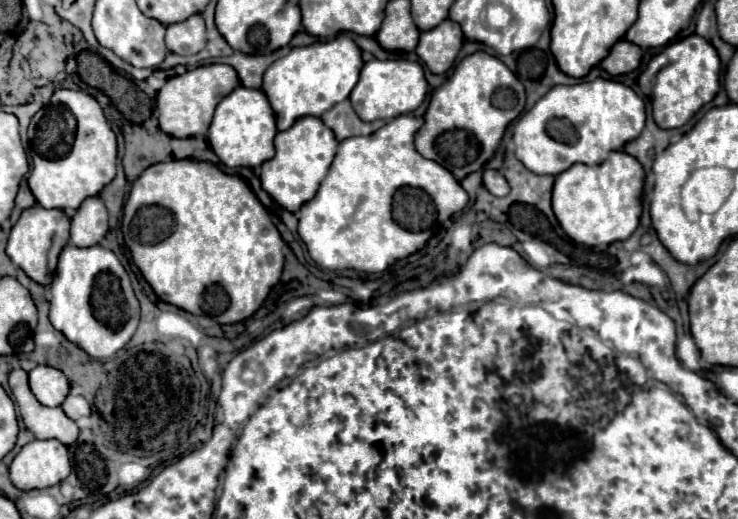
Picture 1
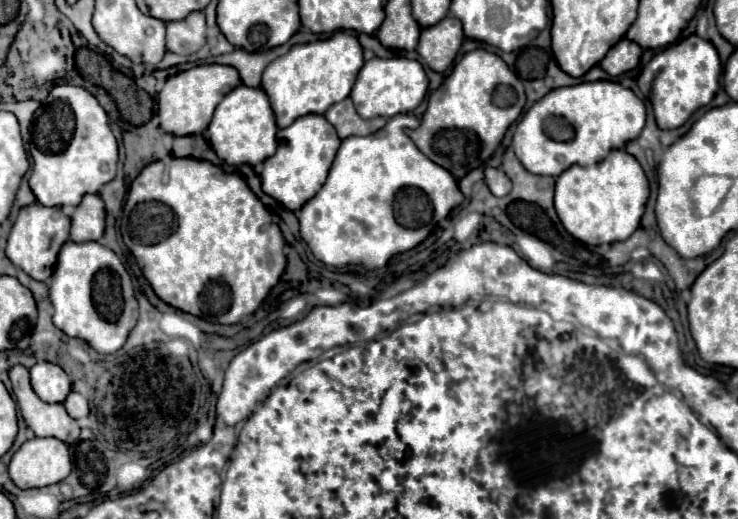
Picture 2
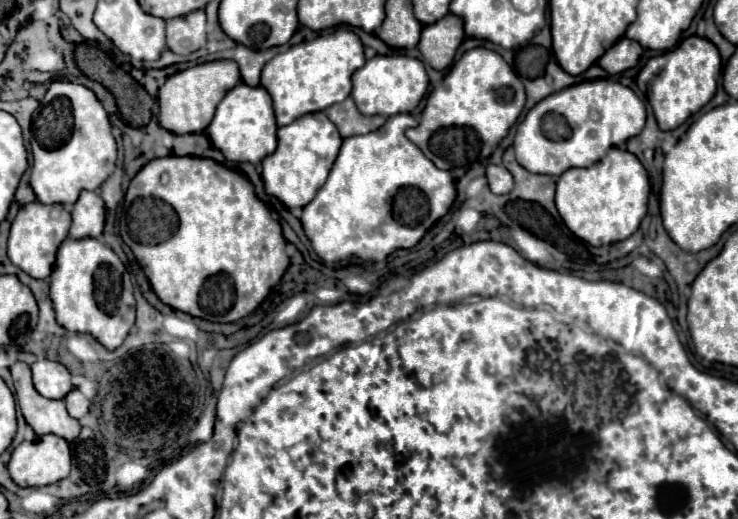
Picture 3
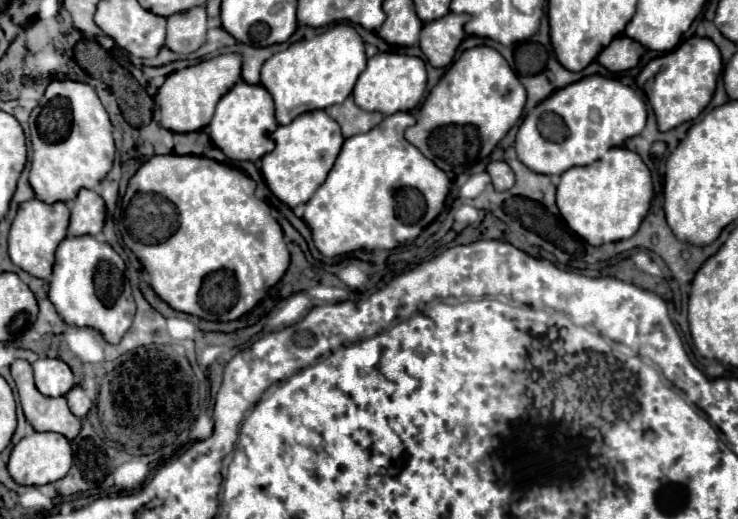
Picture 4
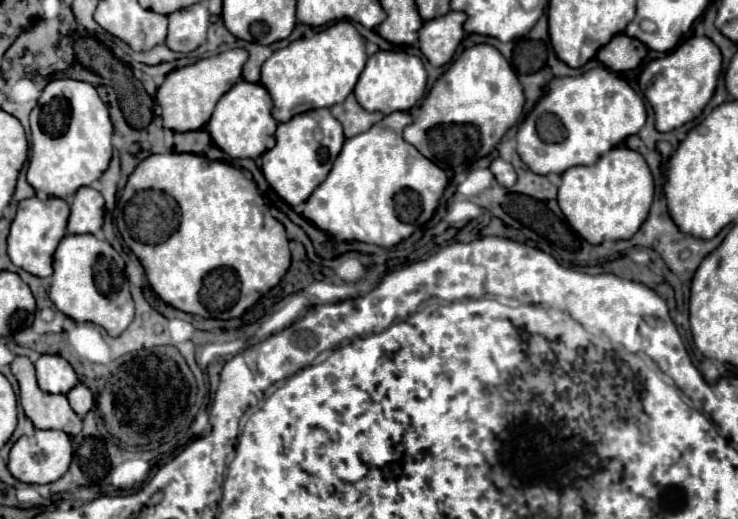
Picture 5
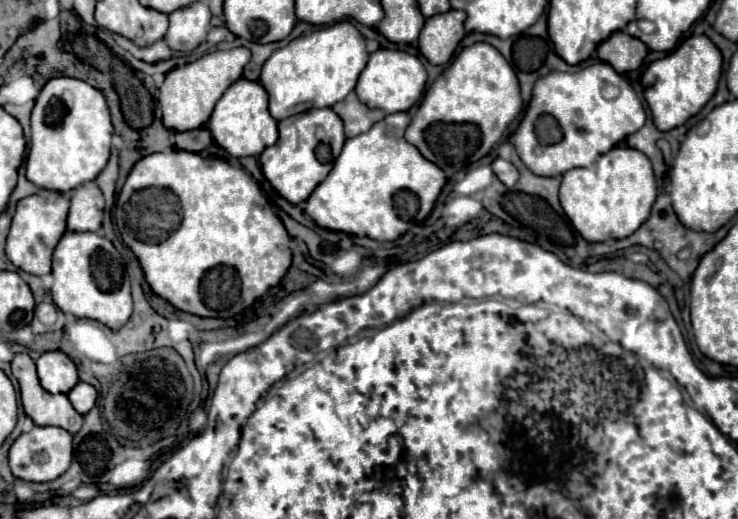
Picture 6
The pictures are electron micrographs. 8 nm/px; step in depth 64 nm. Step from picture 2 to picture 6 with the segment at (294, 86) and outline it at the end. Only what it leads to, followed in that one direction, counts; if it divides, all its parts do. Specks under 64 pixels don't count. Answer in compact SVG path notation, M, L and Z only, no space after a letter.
M336 22L312 34L292 40L288 46L272 52L260 76L260 84L270 96L270 112L276 120L300 114L310 108L328 108L344 100L354 90L358 74L368 62L366 40L358 28L348 22Z

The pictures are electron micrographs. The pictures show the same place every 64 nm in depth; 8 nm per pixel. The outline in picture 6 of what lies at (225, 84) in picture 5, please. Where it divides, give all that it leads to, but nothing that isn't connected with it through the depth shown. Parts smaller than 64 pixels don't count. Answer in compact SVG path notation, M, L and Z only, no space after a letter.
M248 48L218 50L168 72L158 94L158 102L164 114L164 126L176 132L186 132L204 126L210 120L214 104L220 100L224 90L242 76L242 70L248 64L250 56L252 54L248 52Z

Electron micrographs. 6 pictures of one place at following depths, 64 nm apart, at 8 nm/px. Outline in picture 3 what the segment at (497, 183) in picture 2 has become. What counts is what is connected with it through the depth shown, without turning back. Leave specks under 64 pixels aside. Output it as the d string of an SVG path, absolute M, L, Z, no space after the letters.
M488 164L486 166L486 178L488 178L488 184L490 184L490 190L494 194L508 194L514 186L514 180L512 180L512 174L500 164Z

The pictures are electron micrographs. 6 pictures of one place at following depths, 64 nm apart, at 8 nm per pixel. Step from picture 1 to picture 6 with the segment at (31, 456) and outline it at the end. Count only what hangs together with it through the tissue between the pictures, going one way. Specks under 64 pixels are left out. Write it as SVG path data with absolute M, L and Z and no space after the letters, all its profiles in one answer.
M34 426L30 432L20 434L10 448L10 468L16 478L28 482L50 482L62 476L72 462L72 434L58 426Z

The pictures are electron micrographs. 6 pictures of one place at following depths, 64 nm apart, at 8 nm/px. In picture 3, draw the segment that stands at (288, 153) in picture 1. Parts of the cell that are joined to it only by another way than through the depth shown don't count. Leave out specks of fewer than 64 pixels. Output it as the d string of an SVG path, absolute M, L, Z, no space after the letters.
M324 112L304 114L296 118L292 124L278 128L276 134L276 152L262 160L262 180L266 192L276 196L288 208L302 208L314 198L318 188L326 182L326 176L342 146L342 136L336 124L332 124Z

